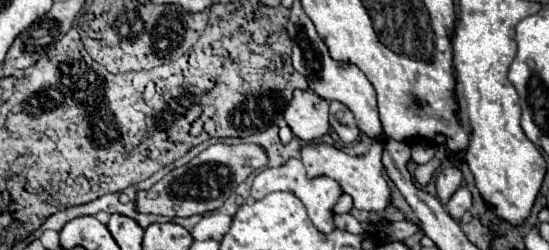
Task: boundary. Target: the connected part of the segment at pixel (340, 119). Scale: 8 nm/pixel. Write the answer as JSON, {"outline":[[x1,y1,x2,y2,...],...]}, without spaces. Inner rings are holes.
{"outline":[[331,101,329,103,329,125,331,129,339,135,339,139,343,143,353,143,359,137,359,129,355,123,353,113,339,101]]}

